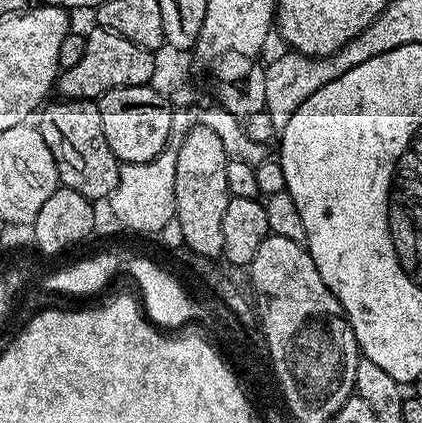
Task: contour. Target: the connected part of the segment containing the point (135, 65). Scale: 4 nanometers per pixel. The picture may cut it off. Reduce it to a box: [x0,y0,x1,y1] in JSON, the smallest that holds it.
[58,27,155,101]

